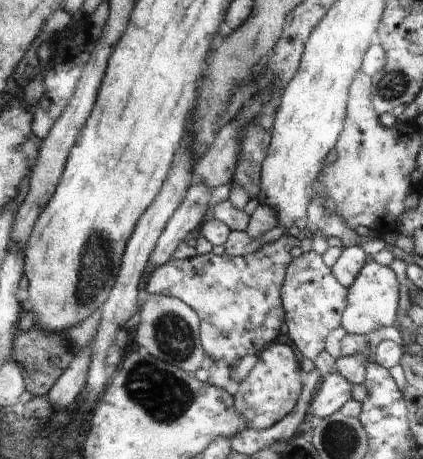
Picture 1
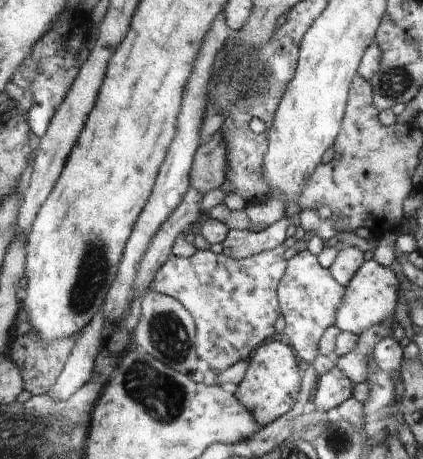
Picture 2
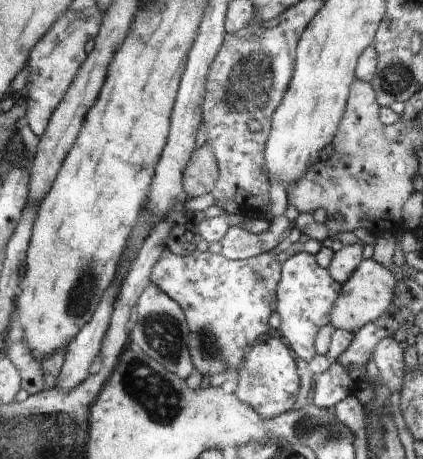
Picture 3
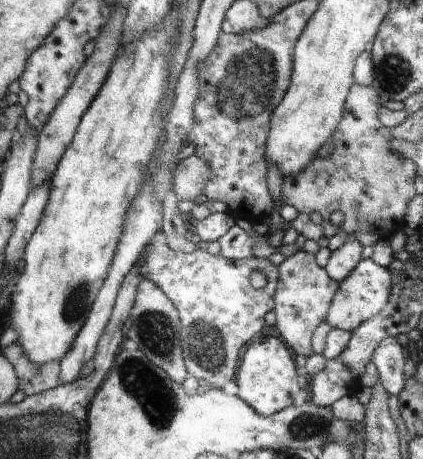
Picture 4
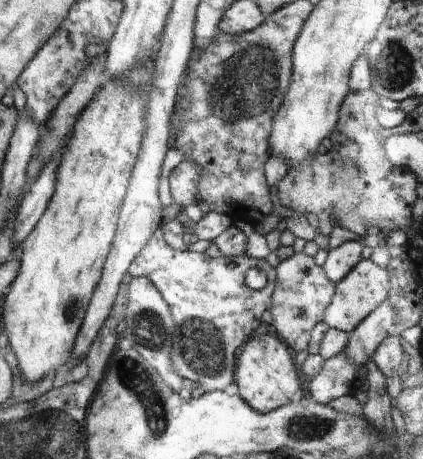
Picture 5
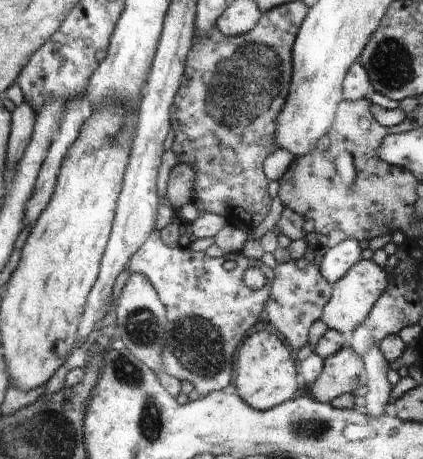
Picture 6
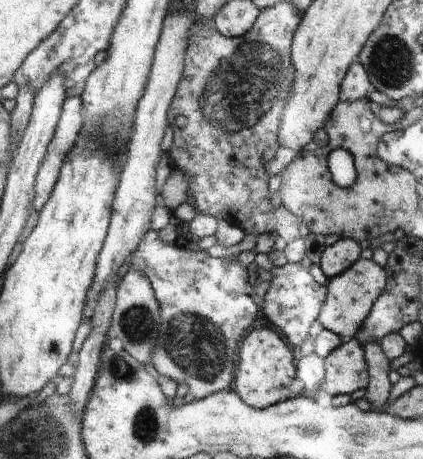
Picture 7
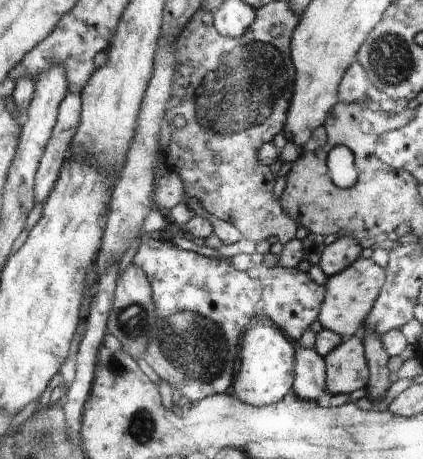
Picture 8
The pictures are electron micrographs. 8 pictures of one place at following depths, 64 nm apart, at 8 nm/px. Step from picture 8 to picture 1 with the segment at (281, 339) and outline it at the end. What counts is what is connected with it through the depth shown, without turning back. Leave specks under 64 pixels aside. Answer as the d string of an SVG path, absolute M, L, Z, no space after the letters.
M273 344L259 354L259 362L249 372L249 376L239 384L239 392L235 394L237 410L245 416L249 428L271 430L297 408L299 396L303 392L305 390L303 390L303 378L301 378L301 364L293 348L287 344Z

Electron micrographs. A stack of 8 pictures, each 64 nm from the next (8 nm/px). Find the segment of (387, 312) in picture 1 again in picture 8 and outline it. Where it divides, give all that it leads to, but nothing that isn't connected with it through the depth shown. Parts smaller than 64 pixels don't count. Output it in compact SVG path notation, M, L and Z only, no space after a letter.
M359 258L351 268L347 268L345 272L327 278L327 300L323 304L321 310L321 326L325 330L333 330L337 334L341 334L347 340L355 338L359 326L365 326L365 322L369 320L369 312L373 310L373 304L377 300L377 296L381 294L381 288L385 284L385 270L381 266L377 266L371 258Z

